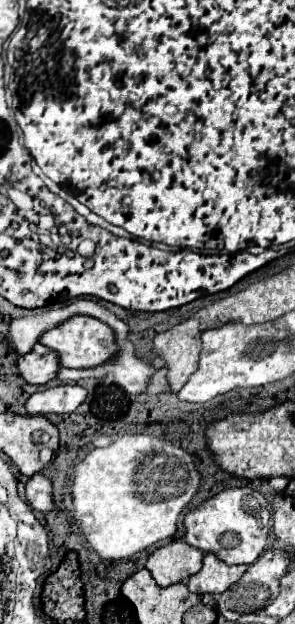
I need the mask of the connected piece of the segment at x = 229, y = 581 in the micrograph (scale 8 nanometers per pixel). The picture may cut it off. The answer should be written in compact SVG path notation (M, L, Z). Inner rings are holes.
M212 553L204 555L202 563L204 563L202 569L188 579L188 589L192 593L210 593L210 595L224 593L248 569L248 565L226 565Z

